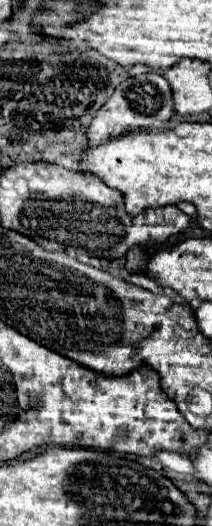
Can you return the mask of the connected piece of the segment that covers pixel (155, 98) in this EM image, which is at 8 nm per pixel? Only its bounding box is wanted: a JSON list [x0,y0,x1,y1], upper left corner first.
[89,73,173,145]

